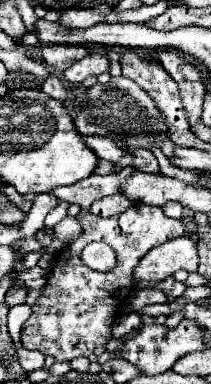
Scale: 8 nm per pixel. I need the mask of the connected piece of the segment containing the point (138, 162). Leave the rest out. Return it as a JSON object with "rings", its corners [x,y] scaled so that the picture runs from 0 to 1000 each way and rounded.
{"rings":[[[588,383],[588,393],[626,398],[635,404],[635,435],[654,435],[664,445],[692,445],[692,451],[749,451],[749,419],[739,409],[692,393],[692,388],[654,388],[654,393],[616,393],[607,383]]]}

